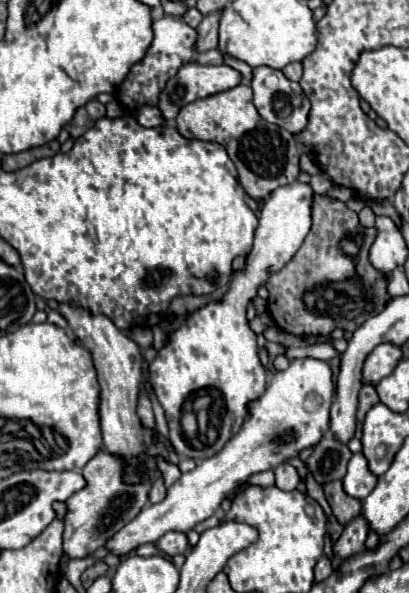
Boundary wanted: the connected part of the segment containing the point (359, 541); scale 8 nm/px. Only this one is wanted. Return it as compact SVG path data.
M357 515L349 525L345 525L345 531L341 533L339 541L335 543L335 553L341 559L351 557L353 553L359 553L365 549L365 539L369 535L369 527L367 527L367 519L363 519L363 515Z

